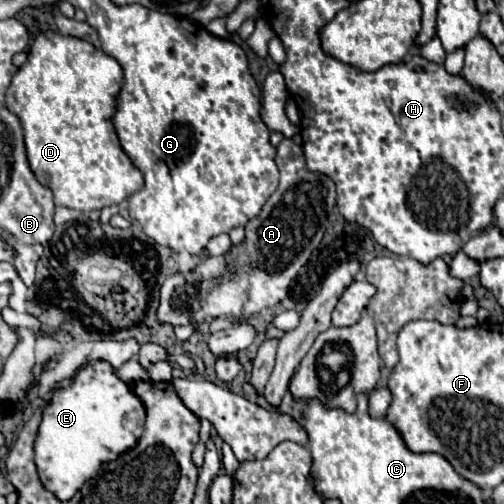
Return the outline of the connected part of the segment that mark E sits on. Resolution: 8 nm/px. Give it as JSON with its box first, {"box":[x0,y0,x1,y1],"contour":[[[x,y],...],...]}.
{"box":[34,361,146,501],"contour":[[[92,361],[80,367],[74,373],[72,383],[68,387],[56,389],[48,405],[42,409],[42,423],[34,439],[36,467],[42,485],[50,493],[54,493],[56,499],[70,501],[88,479],[94,479],[98,475],[98,469],[104,463],[110,463],[118,459],[122,453],[136,447],[144,433],[144,421],[146,421],[144,403],[134,395],[130,385],[116,375],[116,369],[108,361]]]}

